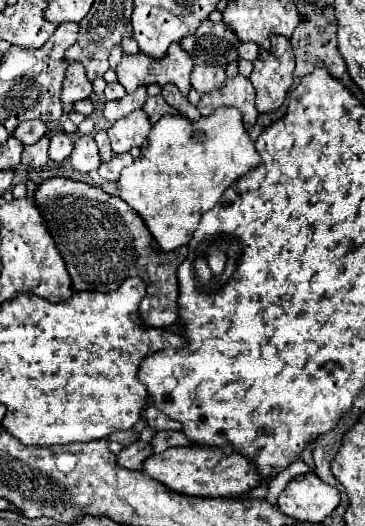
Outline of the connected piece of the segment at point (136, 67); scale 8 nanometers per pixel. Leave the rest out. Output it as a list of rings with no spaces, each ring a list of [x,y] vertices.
[[[171,43],[163,59],[147,57],[141,51],[135,55],[123,53],[123,59],[117,67],[117,79],[127,89],[127,93],[133,93],[139,85],[159,83],[163,87],[167,83],[173,83],[183,95],[187,95],[191,89],[191,69],[193,61],[187,51],[183,51],[179,43]]]

